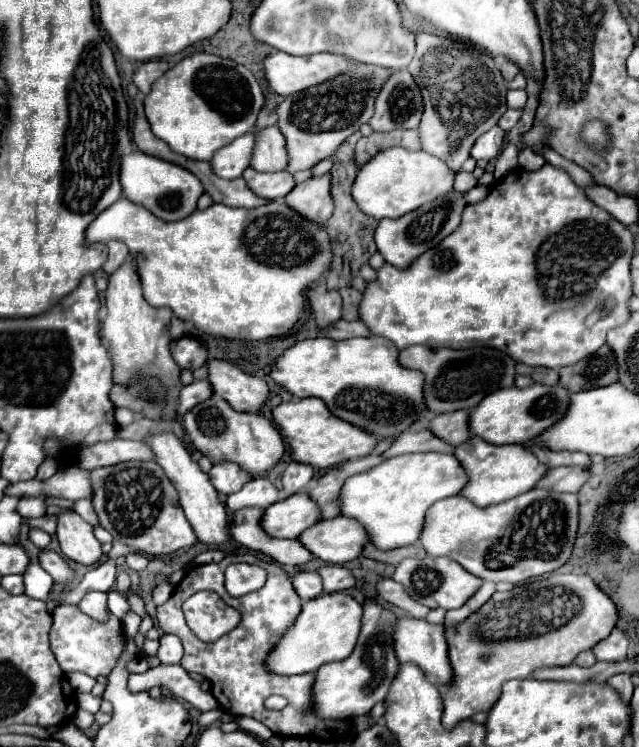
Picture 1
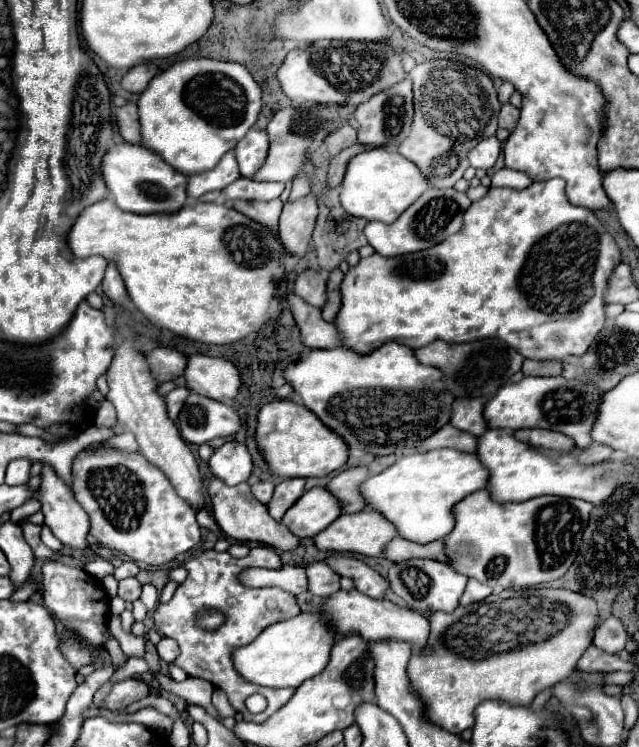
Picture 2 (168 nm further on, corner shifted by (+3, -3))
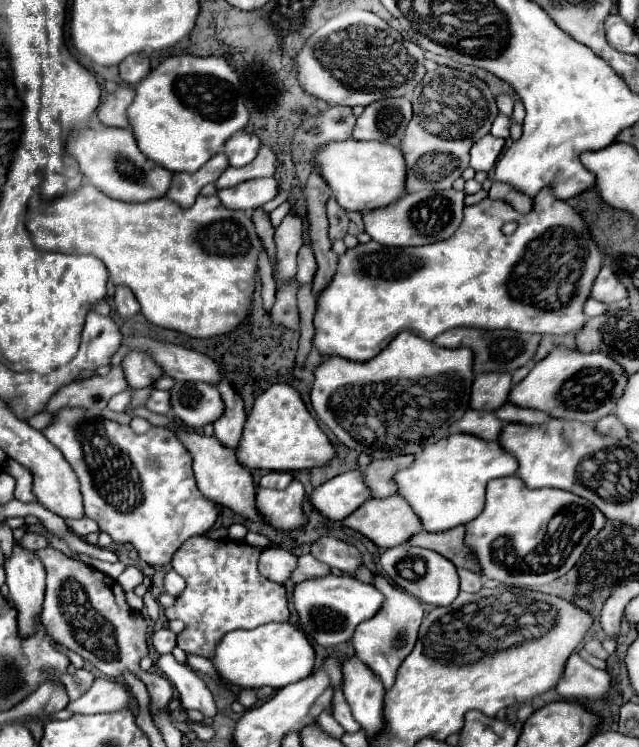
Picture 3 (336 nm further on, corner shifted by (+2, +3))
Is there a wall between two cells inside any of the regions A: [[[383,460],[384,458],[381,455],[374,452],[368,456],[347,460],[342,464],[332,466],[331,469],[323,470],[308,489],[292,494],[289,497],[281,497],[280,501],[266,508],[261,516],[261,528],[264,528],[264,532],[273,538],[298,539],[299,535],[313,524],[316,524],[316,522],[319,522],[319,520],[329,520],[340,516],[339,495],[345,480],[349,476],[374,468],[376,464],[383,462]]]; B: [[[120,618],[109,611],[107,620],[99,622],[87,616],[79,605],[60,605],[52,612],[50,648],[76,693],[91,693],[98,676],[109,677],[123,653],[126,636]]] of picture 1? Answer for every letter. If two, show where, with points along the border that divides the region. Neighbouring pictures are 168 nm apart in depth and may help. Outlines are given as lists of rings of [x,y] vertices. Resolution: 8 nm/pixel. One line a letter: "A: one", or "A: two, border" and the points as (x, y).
A: two, border (305, 490), (305, 493), (316, 504), (317, 513), (322, 519)
B: two, border (66, 675), (70, 671), (78, 671), (95, 678)

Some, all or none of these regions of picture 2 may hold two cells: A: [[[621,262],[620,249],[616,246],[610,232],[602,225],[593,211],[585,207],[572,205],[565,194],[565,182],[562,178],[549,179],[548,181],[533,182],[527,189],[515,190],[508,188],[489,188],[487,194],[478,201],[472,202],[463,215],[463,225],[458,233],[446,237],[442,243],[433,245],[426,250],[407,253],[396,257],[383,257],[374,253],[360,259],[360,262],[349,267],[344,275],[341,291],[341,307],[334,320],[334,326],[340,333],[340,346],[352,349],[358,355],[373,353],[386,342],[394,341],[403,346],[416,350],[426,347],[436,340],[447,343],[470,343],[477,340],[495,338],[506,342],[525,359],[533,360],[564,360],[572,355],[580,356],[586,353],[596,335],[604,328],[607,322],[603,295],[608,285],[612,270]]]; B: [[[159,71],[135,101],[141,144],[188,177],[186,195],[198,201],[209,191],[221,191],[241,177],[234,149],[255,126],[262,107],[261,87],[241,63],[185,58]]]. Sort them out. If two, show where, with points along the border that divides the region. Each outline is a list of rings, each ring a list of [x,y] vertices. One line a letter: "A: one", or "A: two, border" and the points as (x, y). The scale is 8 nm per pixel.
A: one
B: two, border (233, 150), (228, 150), (212, 168), (193, 174), (188, 178)

